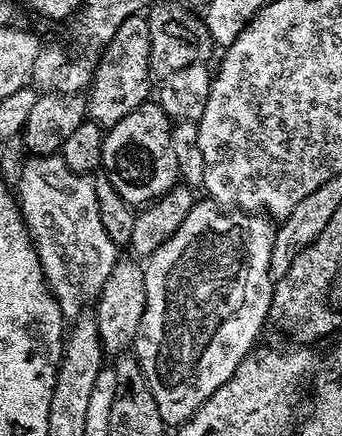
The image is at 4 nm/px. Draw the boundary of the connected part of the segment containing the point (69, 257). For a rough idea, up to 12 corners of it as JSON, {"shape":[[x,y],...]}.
{"shape":[[26,160],[17,201],[64,320],[117,258],[95,180]]}

